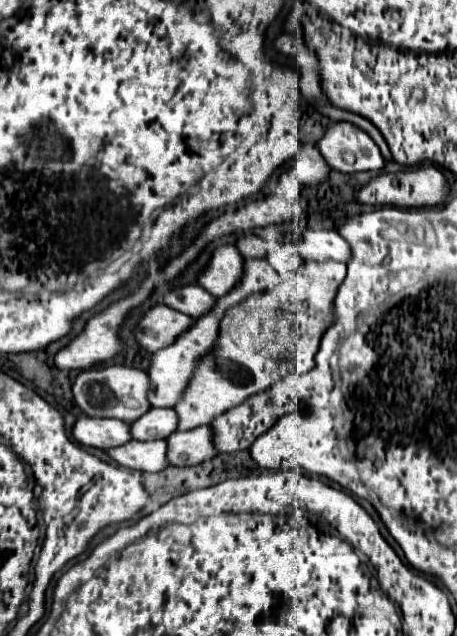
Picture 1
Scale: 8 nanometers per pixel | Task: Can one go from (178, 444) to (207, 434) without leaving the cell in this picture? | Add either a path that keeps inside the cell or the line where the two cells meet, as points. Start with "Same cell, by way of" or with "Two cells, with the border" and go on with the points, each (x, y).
Same cell, by way of (192, 443)

